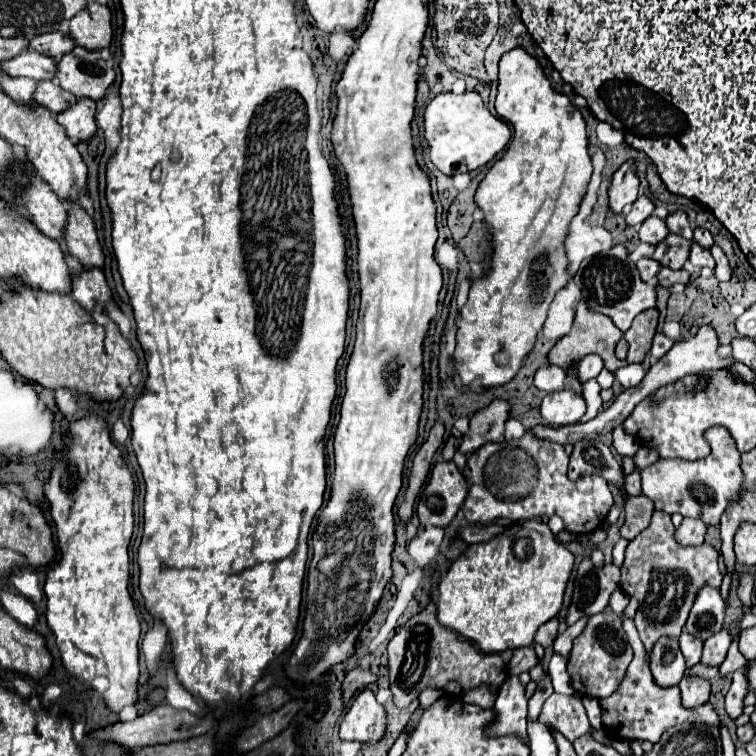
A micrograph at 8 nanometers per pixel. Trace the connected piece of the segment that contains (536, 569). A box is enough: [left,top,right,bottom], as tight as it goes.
[437,520,575,654]

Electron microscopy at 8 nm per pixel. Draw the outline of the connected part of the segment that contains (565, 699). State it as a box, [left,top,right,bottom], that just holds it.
[539,694,591,742]

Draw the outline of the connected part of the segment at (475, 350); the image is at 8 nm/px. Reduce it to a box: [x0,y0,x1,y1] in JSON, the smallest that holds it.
[455,46,591,388]

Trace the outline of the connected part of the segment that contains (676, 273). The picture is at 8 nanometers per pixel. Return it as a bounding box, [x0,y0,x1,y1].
[657,268,689,288]

